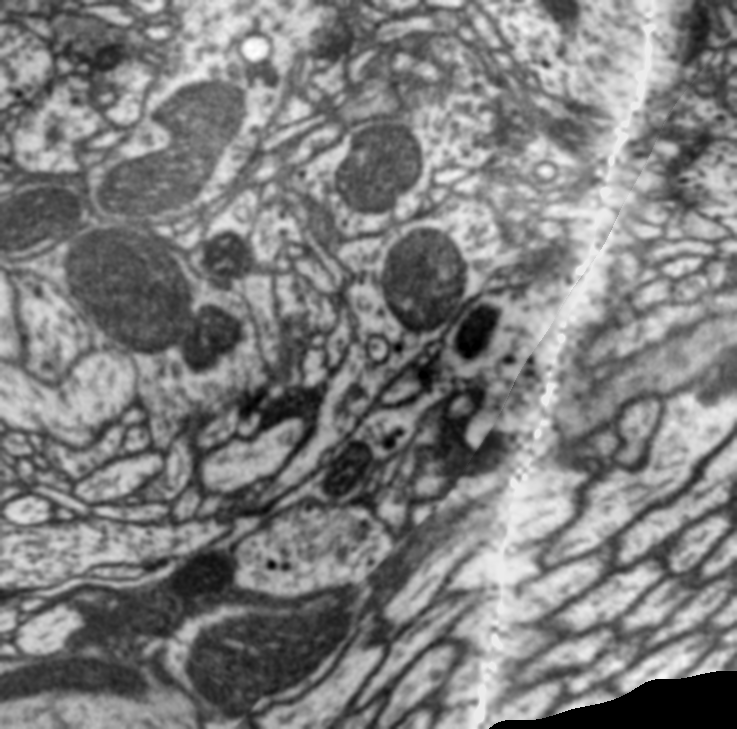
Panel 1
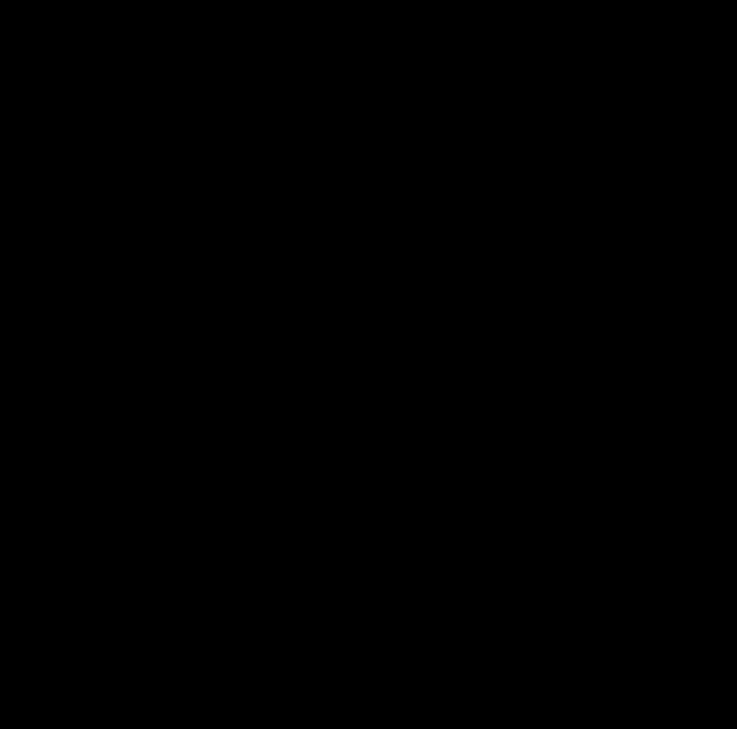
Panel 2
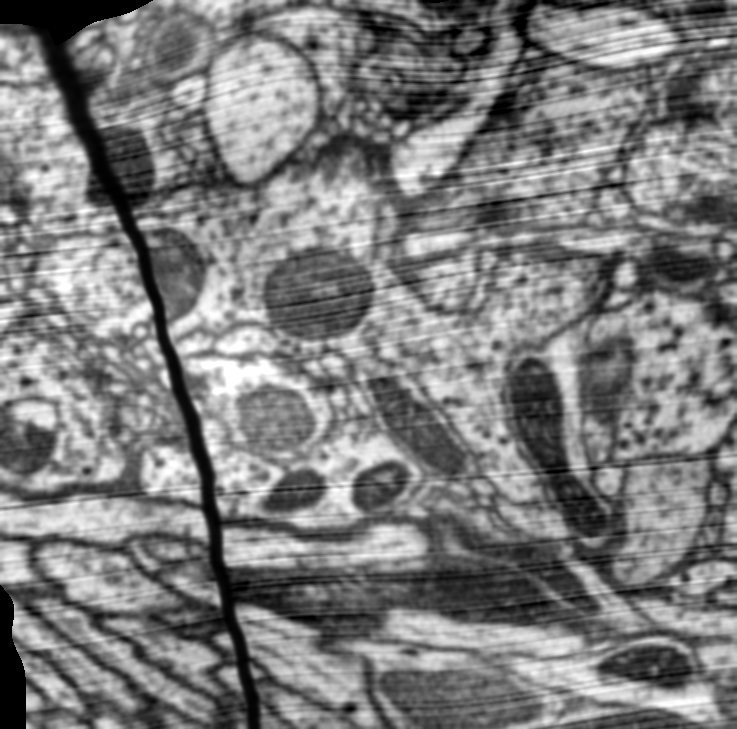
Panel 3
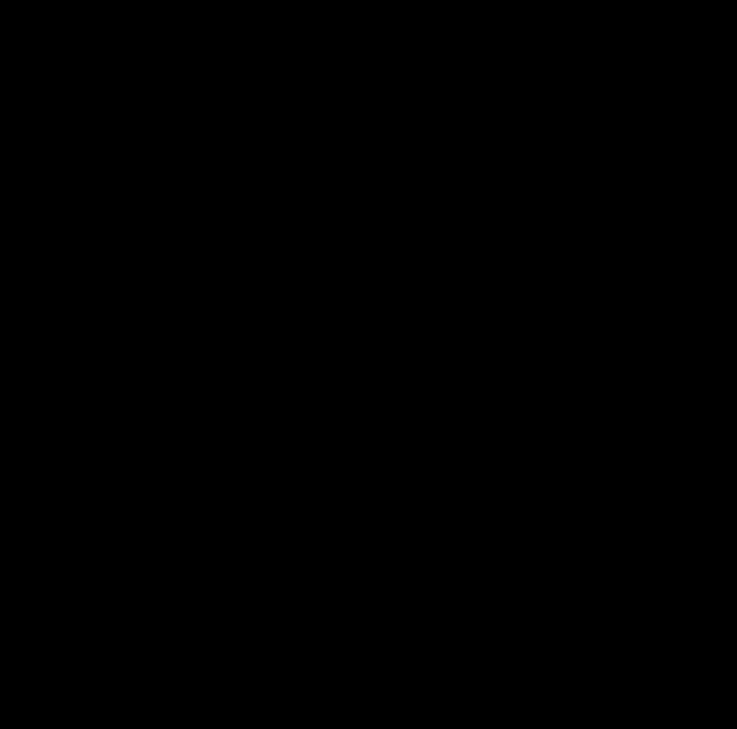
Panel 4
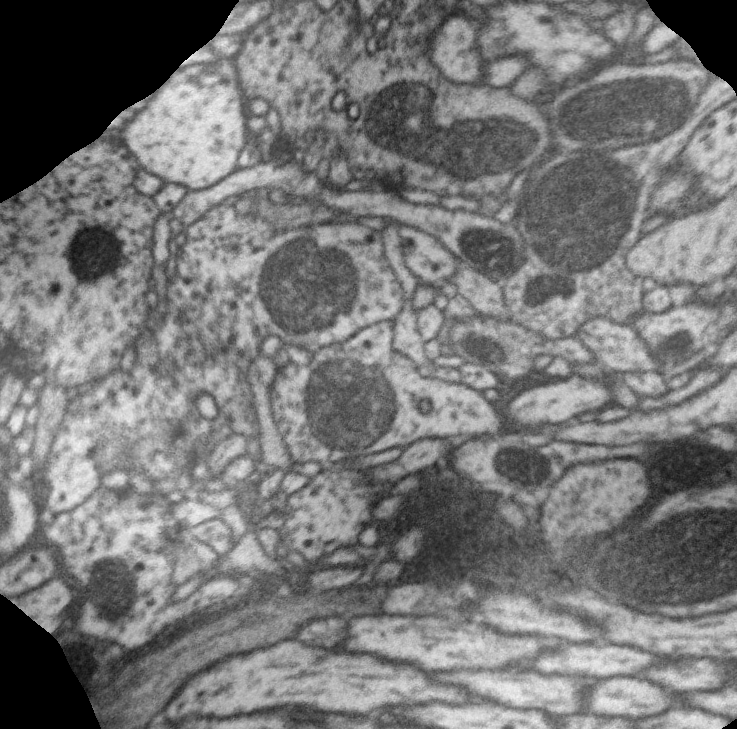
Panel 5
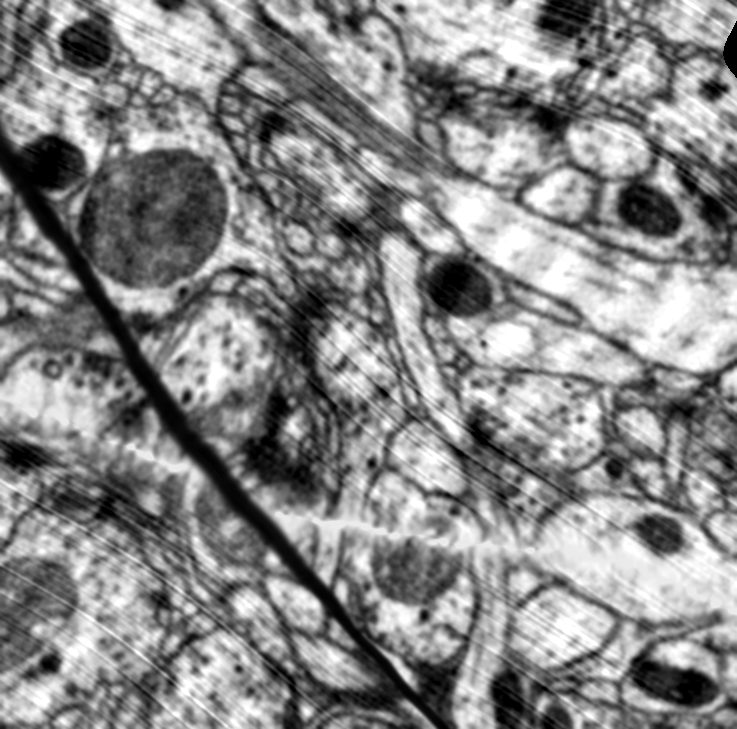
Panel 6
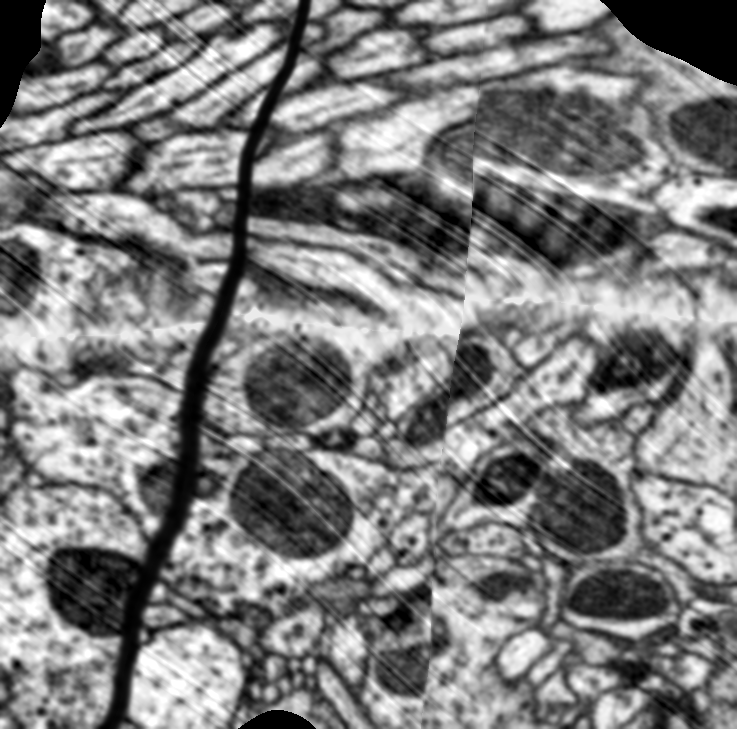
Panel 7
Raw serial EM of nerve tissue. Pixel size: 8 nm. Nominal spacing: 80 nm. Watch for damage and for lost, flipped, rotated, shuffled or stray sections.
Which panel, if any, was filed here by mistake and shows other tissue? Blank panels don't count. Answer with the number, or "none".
6

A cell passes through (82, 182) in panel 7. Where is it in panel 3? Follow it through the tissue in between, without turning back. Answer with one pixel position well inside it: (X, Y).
(2, 561)

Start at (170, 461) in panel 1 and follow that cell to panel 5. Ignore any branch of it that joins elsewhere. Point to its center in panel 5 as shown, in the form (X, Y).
(617, 349)

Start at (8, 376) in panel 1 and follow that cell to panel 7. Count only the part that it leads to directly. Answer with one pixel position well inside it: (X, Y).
(694, 439)

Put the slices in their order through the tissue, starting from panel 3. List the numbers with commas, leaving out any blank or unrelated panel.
3, 7, 5, 1

